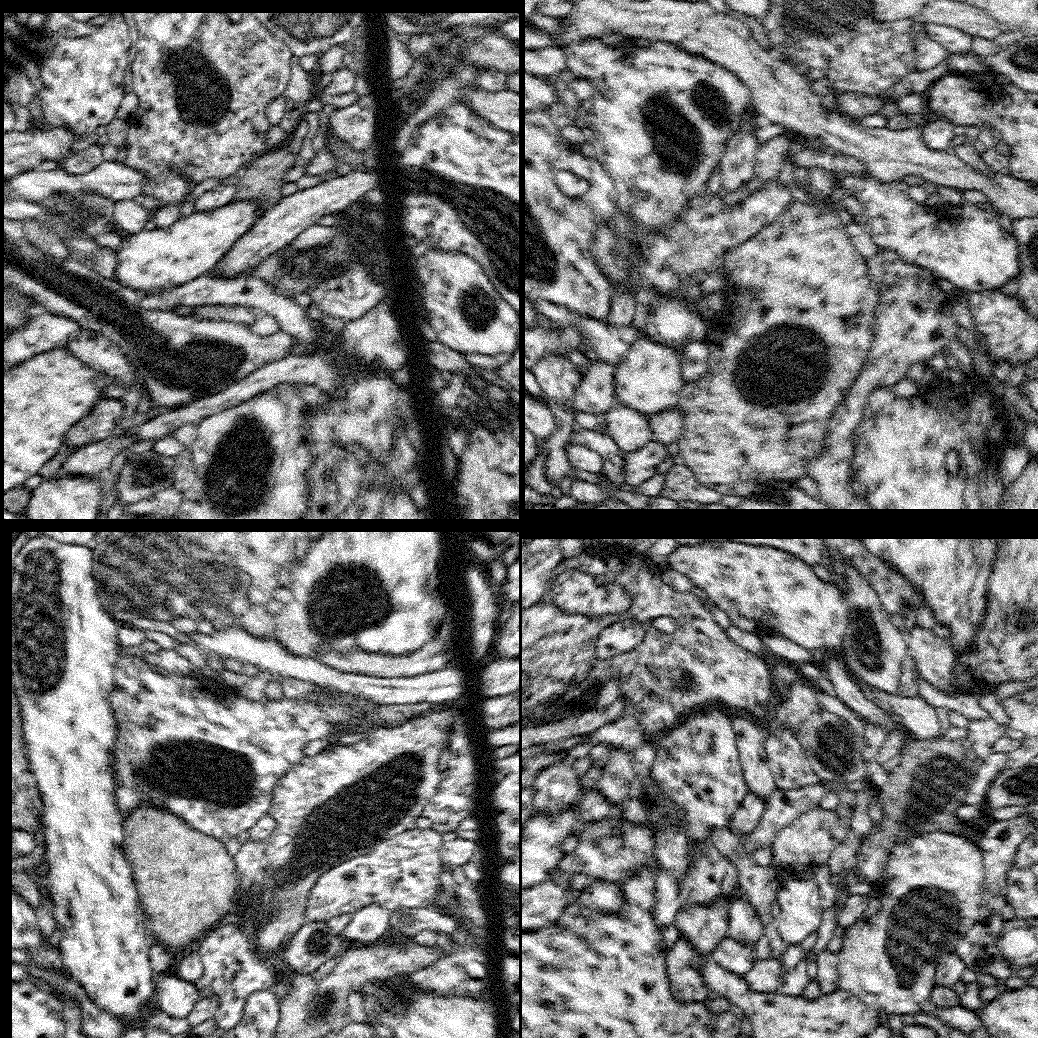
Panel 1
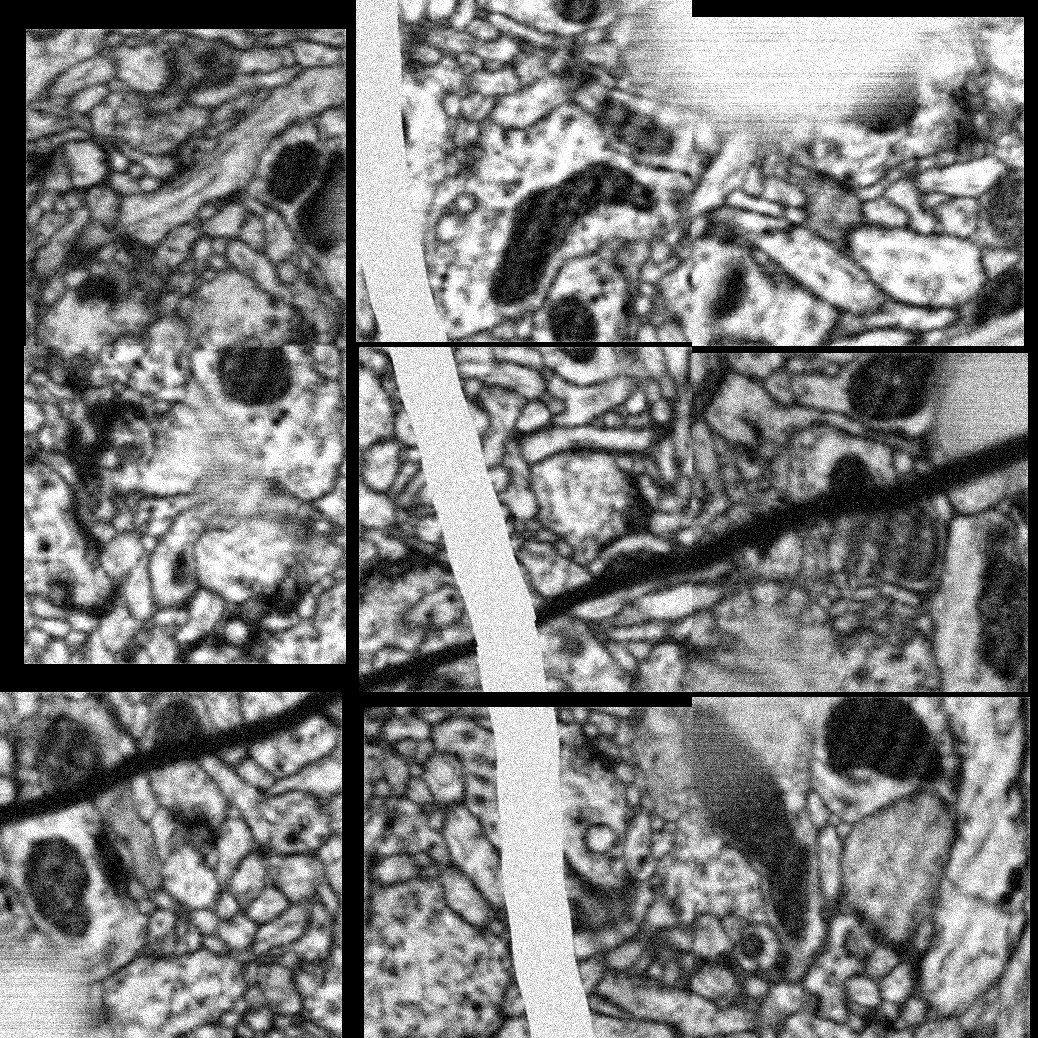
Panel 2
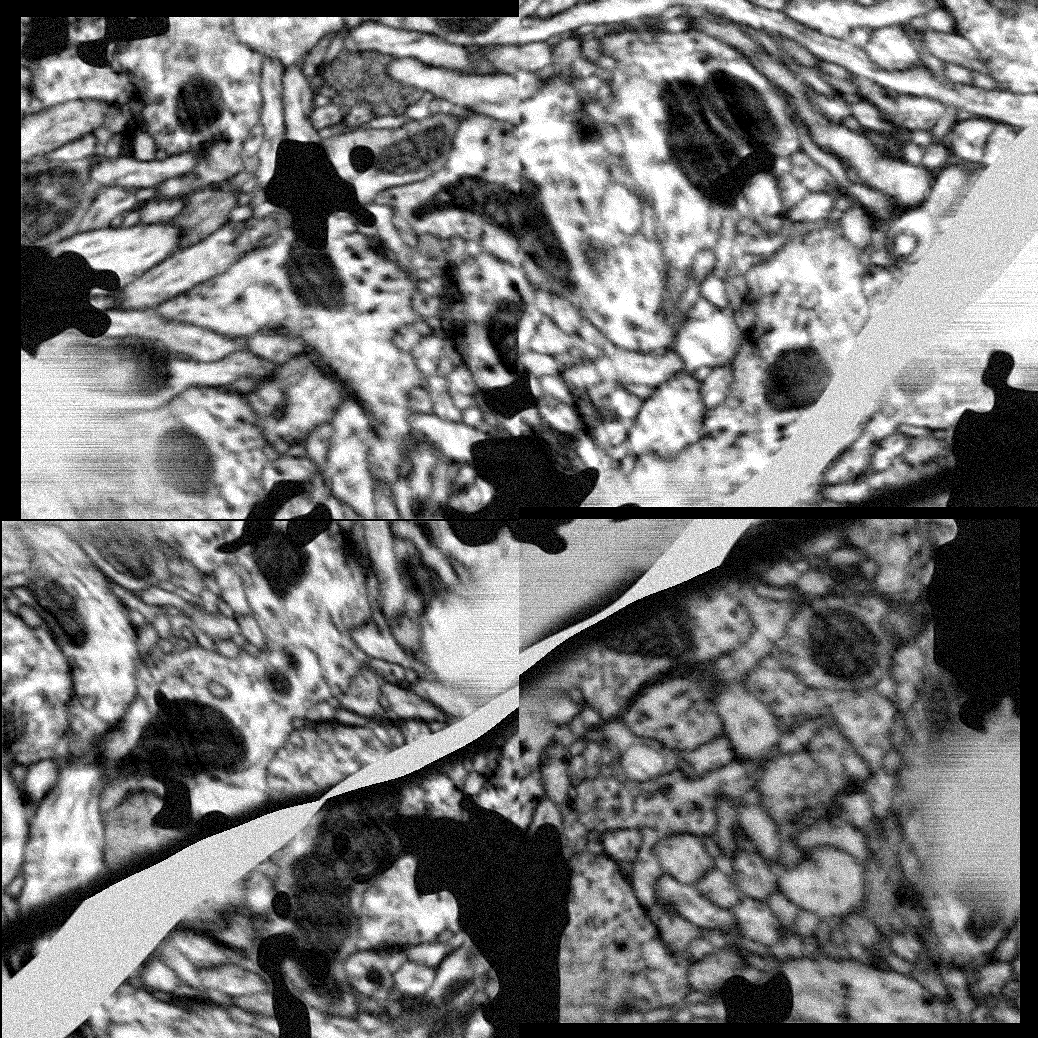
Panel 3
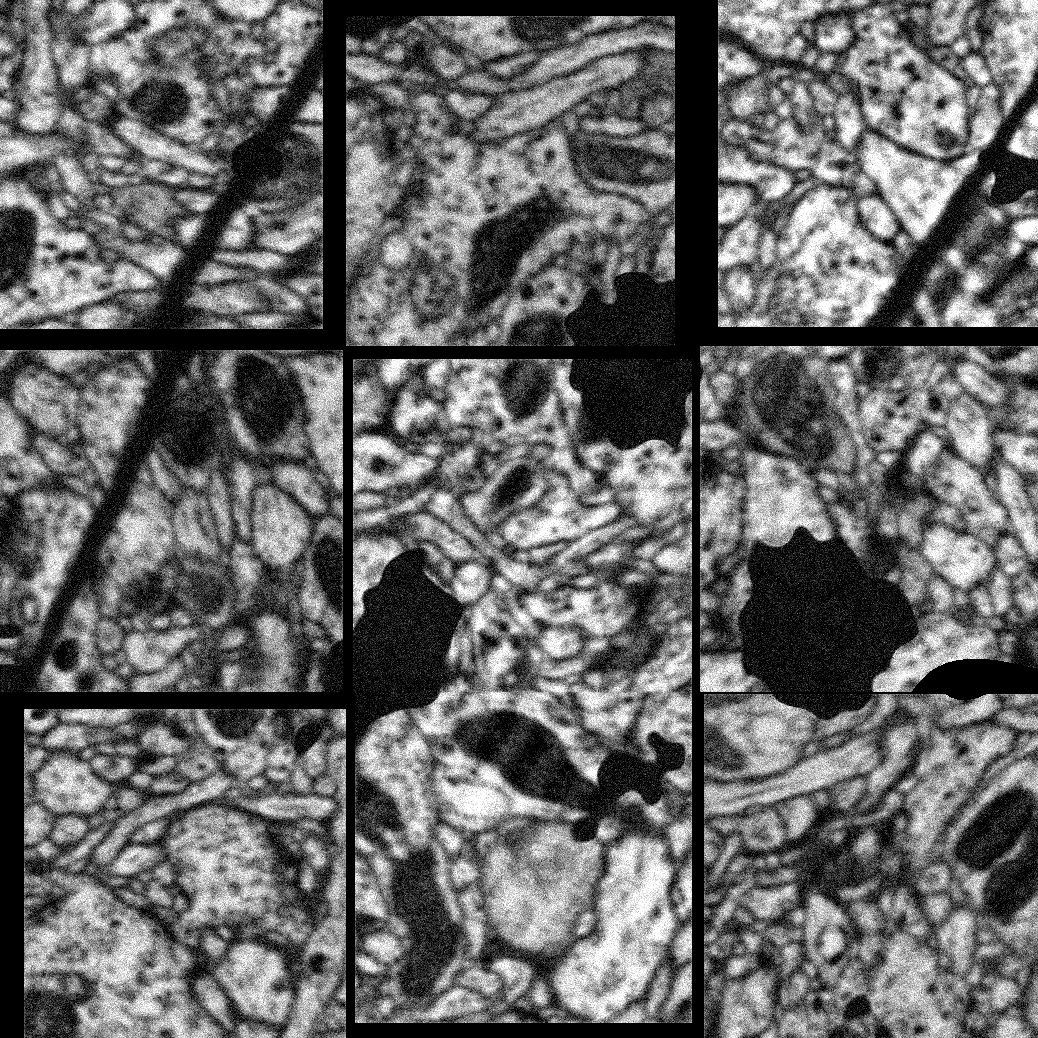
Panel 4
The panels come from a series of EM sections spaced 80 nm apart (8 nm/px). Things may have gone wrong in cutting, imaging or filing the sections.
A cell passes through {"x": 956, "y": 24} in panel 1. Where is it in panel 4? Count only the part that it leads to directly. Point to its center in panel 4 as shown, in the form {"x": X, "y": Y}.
{"x": 847, "y": 718}

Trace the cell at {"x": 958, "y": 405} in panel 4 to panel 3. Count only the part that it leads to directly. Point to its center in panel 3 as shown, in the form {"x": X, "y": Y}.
{"x": 751, "y": 729}

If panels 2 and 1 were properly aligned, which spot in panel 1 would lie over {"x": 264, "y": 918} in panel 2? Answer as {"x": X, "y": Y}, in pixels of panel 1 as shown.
{"x": 731, "y": 972}

